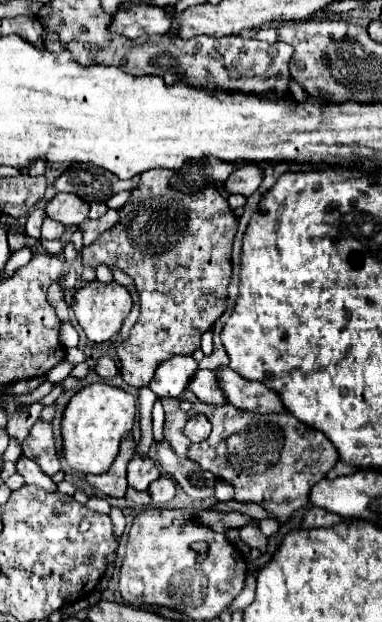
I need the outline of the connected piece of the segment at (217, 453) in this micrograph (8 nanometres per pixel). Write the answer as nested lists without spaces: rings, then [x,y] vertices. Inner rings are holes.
[[[188,390],[176,398],[160,398],[160,402],[166,414],[164,438],[172,444],[174,452],[196,460],[216,478],[230,482],[236,488],[236,500],[258,502],[280,522],[286,522],[292,512],[308,504],[310,488],[338,462],[338,450],[334,444],[322,432],[296,420],[290,412],[252,414],[234,408],[232,404],[204,404]],[[184,400],[192,402],[192,410],[180,410],[180,402]],[[198,412],[208,416],[212,432],[206,440],[196,444],[184,434],[184,424]]]

